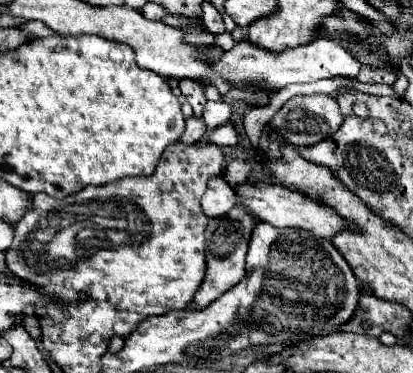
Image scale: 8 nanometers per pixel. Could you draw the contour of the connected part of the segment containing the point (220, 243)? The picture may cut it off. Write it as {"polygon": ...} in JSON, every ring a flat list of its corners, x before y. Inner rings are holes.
{"polygon":[[238,207,228,211,228,217,230,217,232,223,236,223,232,229,228,229,228,219,222,221,220,225,218,225,218,219,208,219,208,225,206,225,206,275,204,275,204,283,200,285,198,293,194,295,192,305,188,307,190,311,206,309,222,293,226,293,230,287,240,283,244,273,246,273,244,271,244,259,246,259,248,241,250,241,250,235,252,235,254,217,248,215,248,213,242,213]]}

